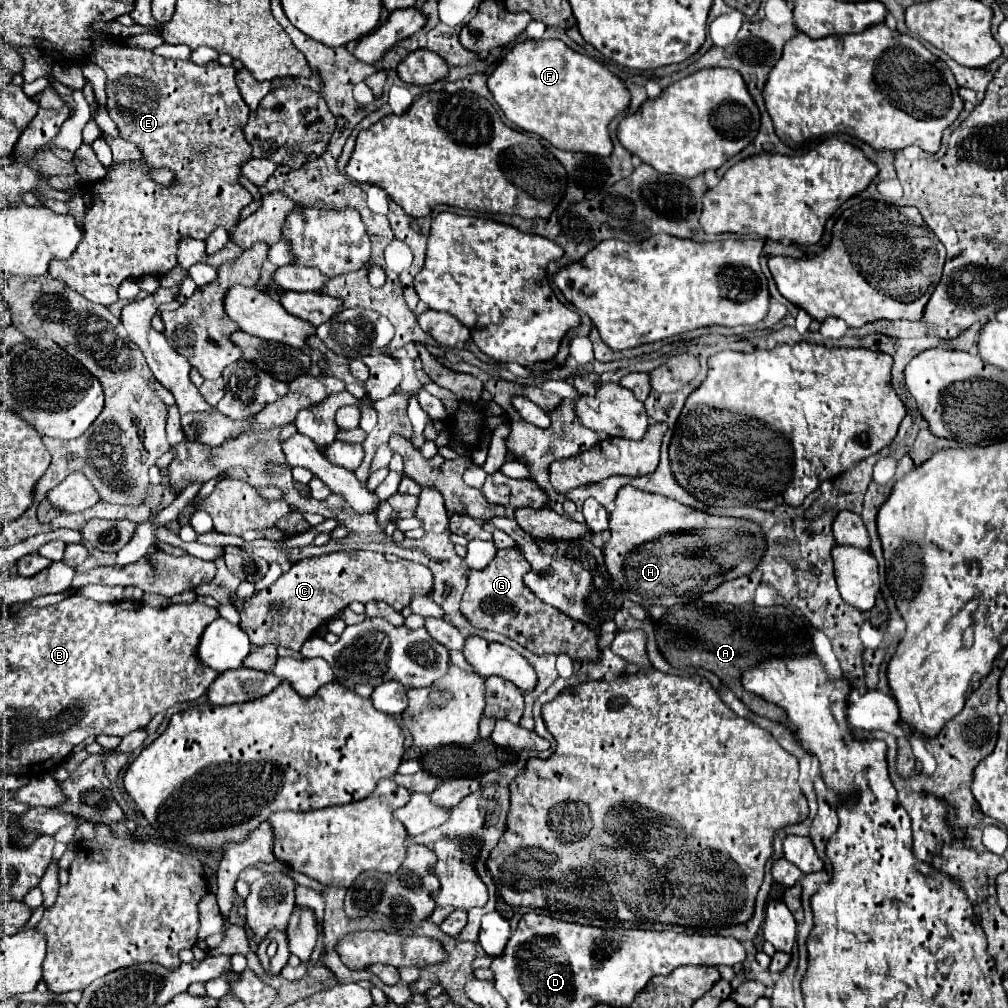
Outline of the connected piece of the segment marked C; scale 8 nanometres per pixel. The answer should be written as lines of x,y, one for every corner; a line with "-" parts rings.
340,550
316,558
304,558
292,564
292,568
272,586
254,594
246,604
236,602
236,596
232,596
232,604
240,612
240,626
254,646
276,644
300,650
306,638
310,638
328,618
334,618
354,600
362,604
382,600
396,612
402,612
410,606
414,596
426,596
432,588
434,578
424,564
410,560
388,562
382,552
372,550

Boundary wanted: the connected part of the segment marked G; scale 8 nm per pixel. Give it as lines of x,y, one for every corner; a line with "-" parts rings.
518,548
498,550
496,558
486,568
470,570
468,588
460,606
462,614
474,628
506,634
534,654
566,654
572,660
598,662
602,658
598,648
600,632
538,600
534,592
530,592
530,588
522,582
526,572
530,572
530,562

